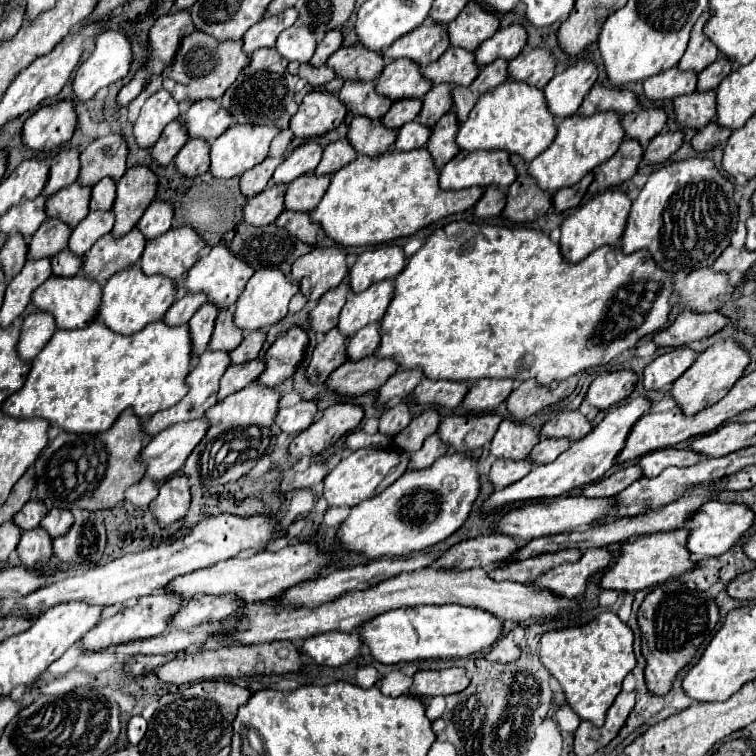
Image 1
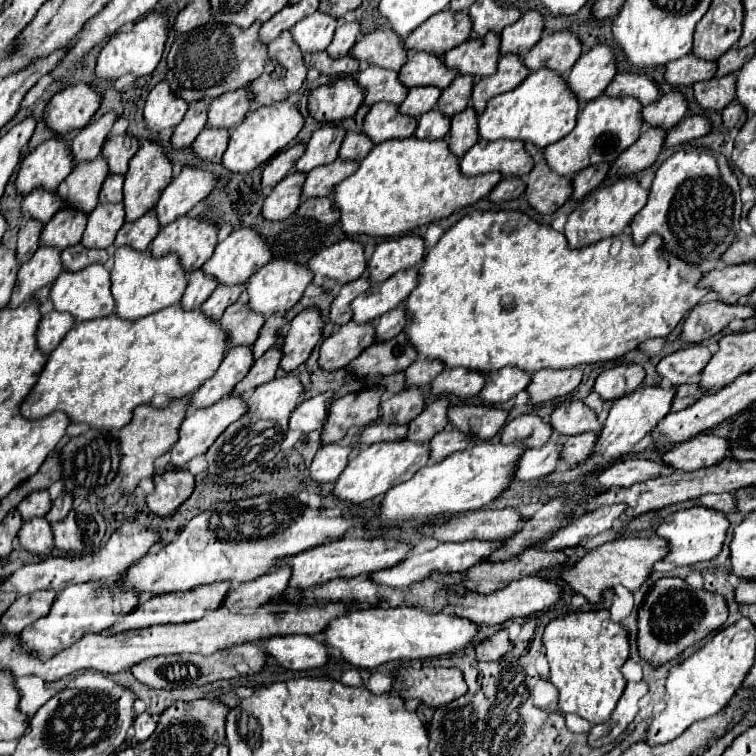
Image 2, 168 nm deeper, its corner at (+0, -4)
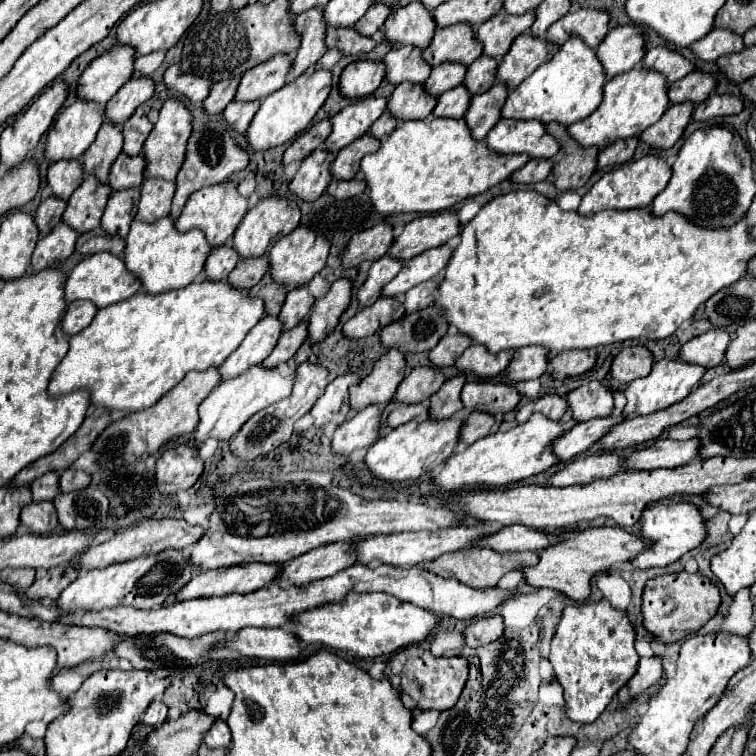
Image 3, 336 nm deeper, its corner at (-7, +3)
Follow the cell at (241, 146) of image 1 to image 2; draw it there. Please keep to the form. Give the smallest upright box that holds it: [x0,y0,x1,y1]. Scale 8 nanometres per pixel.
[222,102,304,172]

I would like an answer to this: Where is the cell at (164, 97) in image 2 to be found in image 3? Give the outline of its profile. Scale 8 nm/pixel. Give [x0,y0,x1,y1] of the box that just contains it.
[165,65,211,101]

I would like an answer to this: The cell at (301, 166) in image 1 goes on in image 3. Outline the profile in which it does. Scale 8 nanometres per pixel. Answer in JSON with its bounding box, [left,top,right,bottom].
[325,97,387,153]

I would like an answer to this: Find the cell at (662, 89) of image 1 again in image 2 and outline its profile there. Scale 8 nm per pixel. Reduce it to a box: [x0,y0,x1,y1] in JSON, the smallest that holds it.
[664,54,716,88]

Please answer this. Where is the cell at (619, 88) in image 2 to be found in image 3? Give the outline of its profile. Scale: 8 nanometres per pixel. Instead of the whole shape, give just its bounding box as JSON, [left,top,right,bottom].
[643,47,695,83]

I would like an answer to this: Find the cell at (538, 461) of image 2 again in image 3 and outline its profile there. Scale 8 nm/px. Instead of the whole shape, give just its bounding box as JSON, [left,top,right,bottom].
[551,415,625,461]

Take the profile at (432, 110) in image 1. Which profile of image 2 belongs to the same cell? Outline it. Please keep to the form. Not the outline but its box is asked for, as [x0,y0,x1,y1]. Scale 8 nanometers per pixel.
[436,76,474,118]

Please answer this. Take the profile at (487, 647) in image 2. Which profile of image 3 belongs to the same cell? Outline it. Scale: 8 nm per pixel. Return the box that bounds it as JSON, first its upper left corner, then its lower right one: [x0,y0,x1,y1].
[463,613,503,647]

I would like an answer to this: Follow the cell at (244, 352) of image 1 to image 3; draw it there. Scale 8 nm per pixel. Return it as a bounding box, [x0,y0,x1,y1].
[281,287,315,329]

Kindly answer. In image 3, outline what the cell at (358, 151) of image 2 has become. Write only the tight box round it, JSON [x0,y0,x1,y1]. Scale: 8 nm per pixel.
[371,111,399,139]

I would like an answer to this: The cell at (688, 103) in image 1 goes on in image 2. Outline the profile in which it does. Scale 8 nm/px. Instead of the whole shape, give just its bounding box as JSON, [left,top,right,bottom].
[694,74,734,110]

